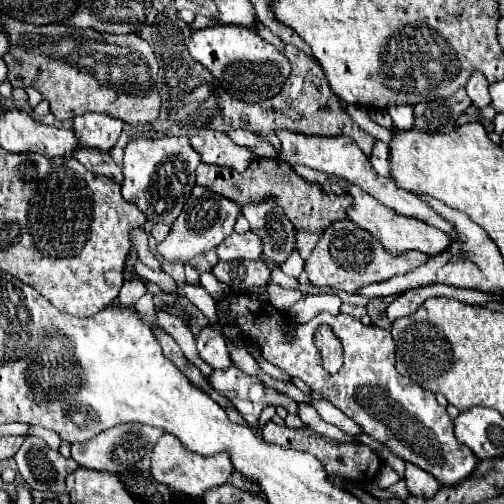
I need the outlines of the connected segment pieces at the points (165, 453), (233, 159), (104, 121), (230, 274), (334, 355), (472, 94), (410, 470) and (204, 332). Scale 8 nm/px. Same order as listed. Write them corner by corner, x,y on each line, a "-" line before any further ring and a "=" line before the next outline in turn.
167,433
161,435
151,455
151,475
155,477
155,481
191,497
199,497
205,491
227,483
231,473
233,473
233,467
229,465
229,457
225,457
225,453
217,453
211,457
189,453
175,437
169,437
=
201,131
191,137
191,147
199,153
201,161
207,165
221,165
235,171
245,171
255,159
255,153
235,145
225,133
=
85,113
73,119
73,131
81,141
81,147
109,151
117,143
123,123
113,117
101,117
99,113
=
219,261
213,267
213,275
227,283
231,289
249,291
253,287
263,287
269,281
269,269
263,261
=
323,325
315,333
315,344
323,357
323,369
327,373
337,373
343,365
341,361
341,345
337,345
337,337
333,337
330,327
=
475,71
475,73
471,75
467,87
465,87
469,99
471,99
473,105
479,107
479,109
483,109
483,107
487,107
487,105
491,103
491,97
489,97
487,85
489,85
489,83
485,81
485,77
483,77
479,71
=
407,463
405,483
407,483
407,489
409,489
411,495
423,497
423,499
431,499
439,491
439,487
441,487
439,481
433,475
425,473
423,469
419,469
413,463
=
213,327
201,329
201,333
195,337
197,351
205,363
209,363
213,369
225,369
225,365
231,365
231,357
227,351
225,337
217,333

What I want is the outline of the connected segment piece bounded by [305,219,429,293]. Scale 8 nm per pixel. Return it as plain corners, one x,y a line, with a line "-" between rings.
335,221
317,241
311,255
305,259
305,273
309,277
309,283
315,287
333,287
333,289
345,289
349,293
371,285
379,281
387,281
395,275
409,273
417,265
423,265
429,257
423,253
405,253
401,257
389,257
365,229
357,229
353,221

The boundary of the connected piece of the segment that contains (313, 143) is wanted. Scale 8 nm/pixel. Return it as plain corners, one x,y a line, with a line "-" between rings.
277,131
277,137
281,139
281,159
287,161
289,165
295,165
295,163
301,163
301,165
307,165
311,169
317,169
317,171
323,171
323,173
331,173
331,175
337,175
337,177
343,177
347,179
349,183
355,183
359,185
365,193
373,195
377,201
381,201
383,205
391,207
393,211
397,211
399,215
405,215
405,217
413,217
413,219
419,219
427,225
433,225
437,227
439,231
443,231
447,237
451,239
457,239
457,231
455,227
443,219
437,211
433,211
425,201
421,201
413,191
405,191
405,189
397,189
393,185
393,181
389,181
387,177
381,177
375,173
375,169
369,165
369,159
361,153
361,149
357,147
357,143
351,139
351,137
303,137
303,135
297,135
297,133
289,133
289,131

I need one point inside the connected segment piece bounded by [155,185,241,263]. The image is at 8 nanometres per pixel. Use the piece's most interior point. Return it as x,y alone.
207,218

